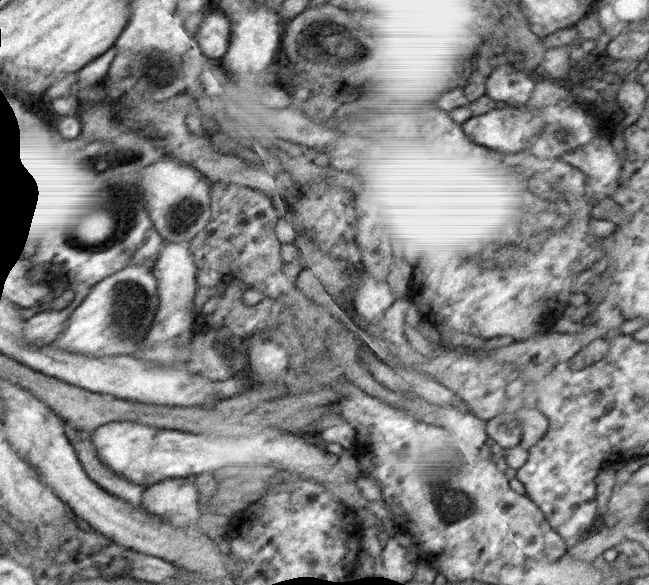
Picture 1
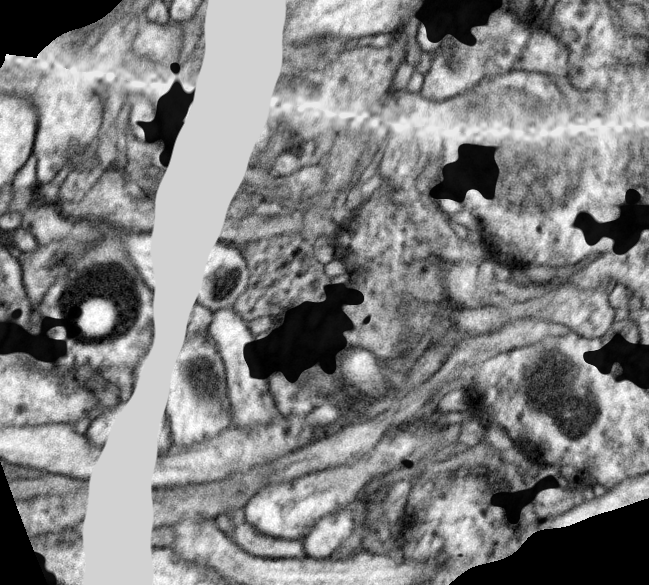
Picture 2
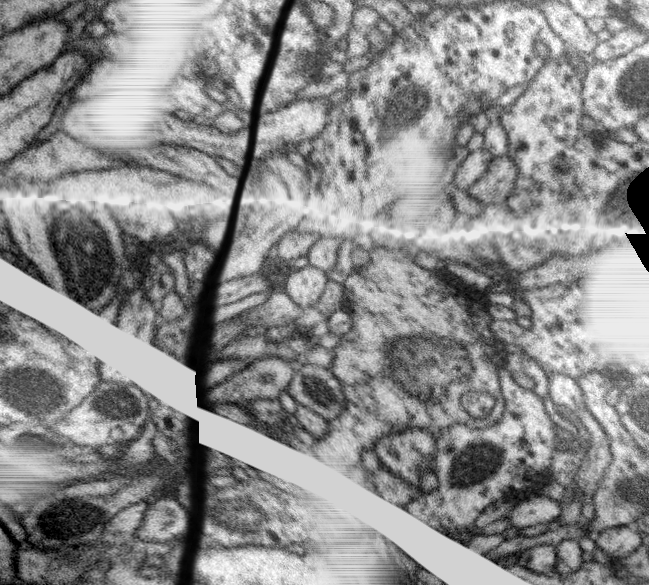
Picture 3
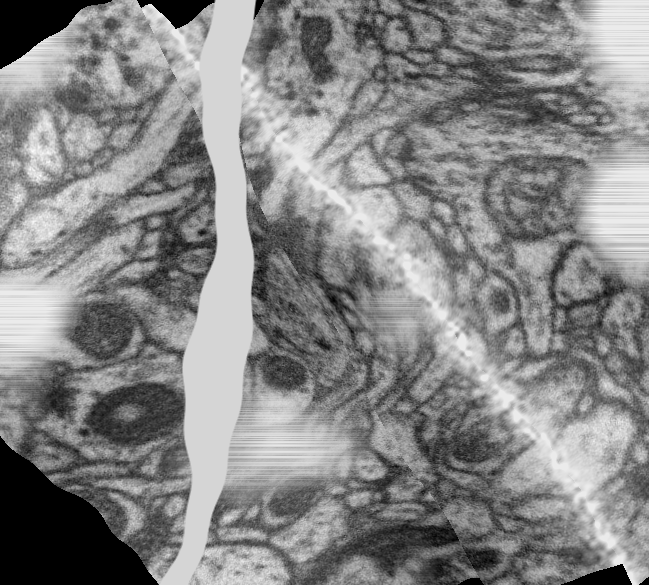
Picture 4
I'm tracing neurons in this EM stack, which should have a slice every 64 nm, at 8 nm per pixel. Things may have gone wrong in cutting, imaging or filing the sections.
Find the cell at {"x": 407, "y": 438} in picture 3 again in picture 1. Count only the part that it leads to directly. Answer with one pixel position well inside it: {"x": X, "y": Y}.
{"x": 508, "y": 129}

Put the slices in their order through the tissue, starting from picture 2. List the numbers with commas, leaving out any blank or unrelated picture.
2, 1, 4, 3

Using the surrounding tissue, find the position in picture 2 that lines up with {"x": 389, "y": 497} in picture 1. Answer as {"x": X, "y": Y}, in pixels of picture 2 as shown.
{"x": 517, "y": 439}

